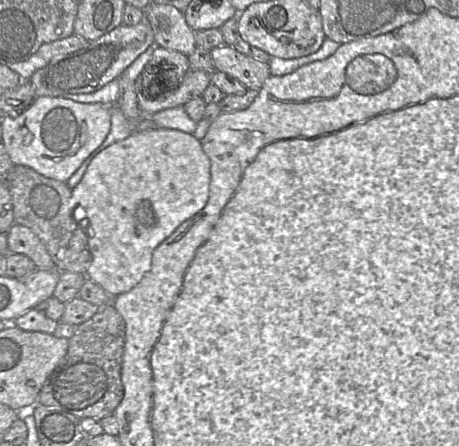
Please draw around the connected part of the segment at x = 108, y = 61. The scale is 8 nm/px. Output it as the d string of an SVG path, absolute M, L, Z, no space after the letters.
M144 17L134 26L119 25L98 39L74 52L53 57L46 66L38 69L30 79L36 96L63 97L66 94L91 93L117 79L123 71L154 43L154 33Z

